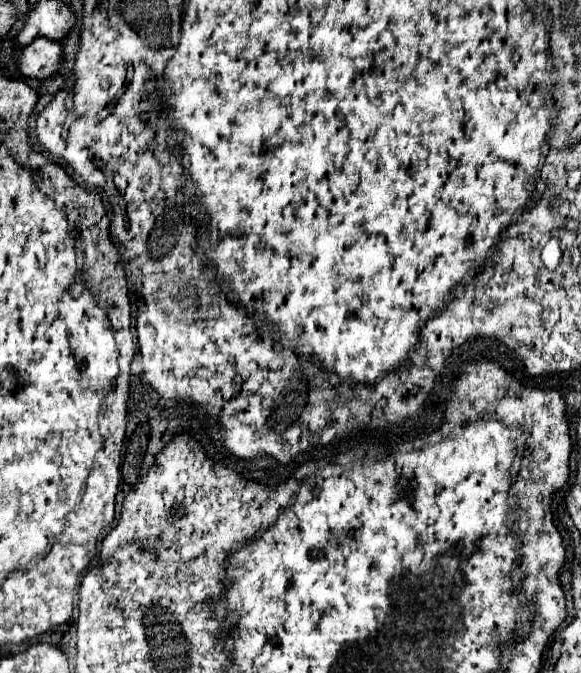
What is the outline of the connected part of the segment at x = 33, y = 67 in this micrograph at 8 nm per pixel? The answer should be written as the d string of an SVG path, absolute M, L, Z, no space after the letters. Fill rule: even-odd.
M34 40L30 46L20 50L20 66L18 70L26 78L40 78L46 80L60 70L62 60L62 46L54 40Z

